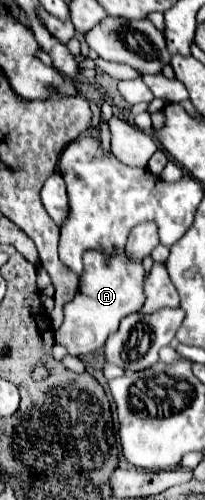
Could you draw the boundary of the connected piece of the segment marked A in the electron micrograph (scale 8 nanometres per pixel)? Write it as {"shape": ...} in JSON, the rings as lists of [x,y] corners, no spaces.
{"shape":[[[87,251],[83,255],[85,271],[81,275],[79,293],[73,301],[65,303],[65,319],[55,331],[55,343],[63,345],[73,357],[95,355],[107,341],[109,335],[117,333],[123,317],[141,309],[143,295],[143,267],[141,263],[129,265],[125,255],[107,257],[99,251]]]}

